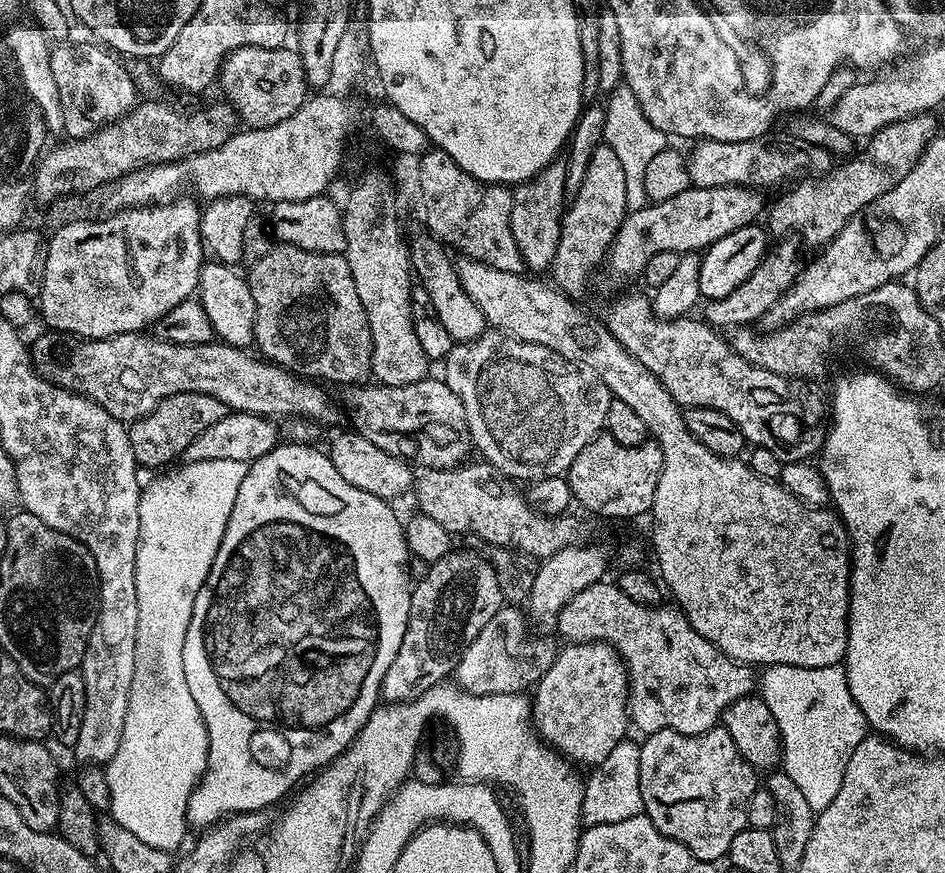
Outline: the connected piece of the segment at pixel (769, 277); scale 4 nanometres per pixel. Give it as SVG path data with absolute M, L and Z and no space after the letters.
M792 238L781 239L777 243L780 245L773 252L771 249L765 255L760 265L754 270L754 274L750 274L750 278L746 278L746 282L742 282L738 290L730 290L726 298L709 300L703 305L705 307L702 313L703 319L717 330L724 330L727 324L732 324L731 326L755 325L755 320L757 323L774 306L774 302L778 302L780 295L796 282L798 267L796 268L795 243L797 244L797 241Z

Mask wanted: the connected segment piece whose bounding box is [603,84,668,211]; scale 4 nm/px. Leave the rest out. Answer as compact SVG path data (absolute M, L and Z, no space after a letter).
M621 84L612 93L609 93L608 104L605 105L604 138L603 143L610 146L622 164L626 177L626 200L629 211L645 207L647 196L645 194L645 176L647 165L667 147L668 138L664 132L658 130L653 123L642 114L637 98L628 85Z

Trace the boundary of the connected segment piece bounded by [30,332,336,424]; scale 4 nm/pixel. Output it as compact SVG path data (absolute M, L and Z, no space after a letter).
M127 332L105 340L80 338L77 344L72 344L72 360L68 360L68 356L64 356L64 360L60 360L60 344L52 344L52 340L45 340L42 334L37 335L34 340L30 344L30 355L41 376L45 376L47 380L57 384L60 388L90 398L98 406L102 406L102 410L106 410L106 414L110 414L116 420L125 422L141 420L143 416L150 414L150 410L156 408L159 400L165 400L174 394L183 392L210 394L210 398L218 398L218 402L222 402L233 412L249 412L255 416L269 418L296 416L292 418L303 418L305 421L321 420L324 424L332 424L336 420L335 406L316 389L319 387L315 383L271 362L265 362L255 355L253 355L254 357L248 356L252 354L245 349L231 348L229 344L223 342L182 346L181 344L172 344L168 340L158 340L152 334Z

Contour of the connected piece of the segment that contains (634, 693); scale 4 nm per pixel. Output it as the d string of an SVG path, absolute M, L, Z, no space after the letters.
M601 582L586 586L557 614L555 631L565 636L568 644L608 644L624 661L628 669L628 714L631 723L640 734L651 734L672 728L678 734L697 736L709 732L721 723L724 711L738 698L751 696L754 692L753 669L749 665L731 660L725 652L715 648L675 606L639 604L634 598L626 598L615 583Z

